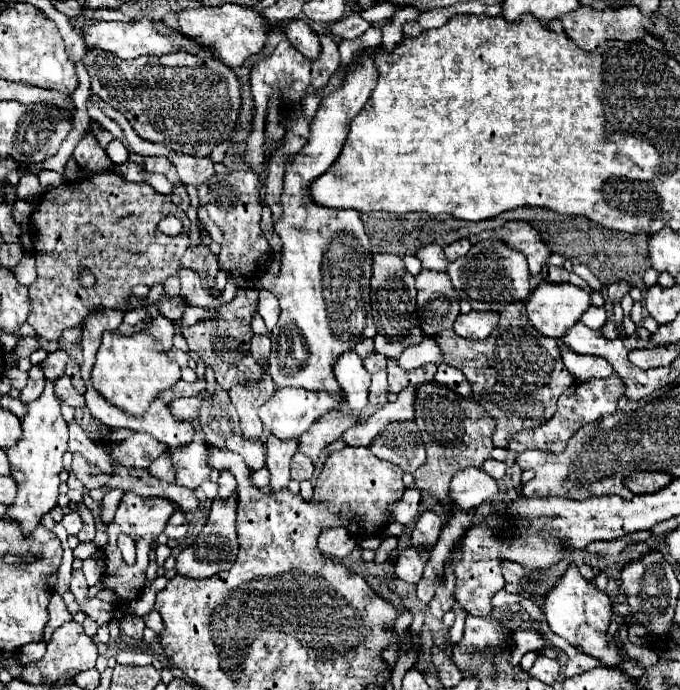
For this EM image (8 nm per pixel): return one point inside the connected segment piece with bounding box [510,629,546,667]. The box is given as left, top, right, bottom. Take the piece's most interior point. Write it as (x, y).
(524, 641)

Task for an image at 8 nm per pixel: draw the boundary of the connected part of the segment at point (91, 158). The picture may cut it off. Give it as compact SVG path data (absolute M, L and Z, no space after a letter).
M88 133L84 139L78 141L72 157L78 161L78 165L87 175L110 172L114 169L114 163L106 155L106 151L100 147L100 143L94 141L92 133Z

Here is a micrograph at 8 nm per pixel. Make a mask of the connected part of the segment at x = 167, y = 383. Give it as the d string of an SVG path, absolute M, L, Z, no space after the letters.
M114 331L104 333L102 337L90 381L108 403L112 403L124 413L140 417L150 409L152 401L160 399L162 391L170 389L180 381L180 367L166 357L162 345L150 339L148 331L140 331L130 337L122 337L118 331Z

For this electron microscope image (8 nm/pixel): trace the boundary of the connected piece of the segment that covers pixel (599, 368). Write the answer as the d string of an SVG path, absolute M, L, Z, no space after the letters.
M560 345L560 351L562 351L564 365L568 367L568 371L576 379L590 379L590 377L606 379L606 377L610 377L614 373L612 365L602 357L576 355L576 353L572 353L572 349L566 349L566 345Z

